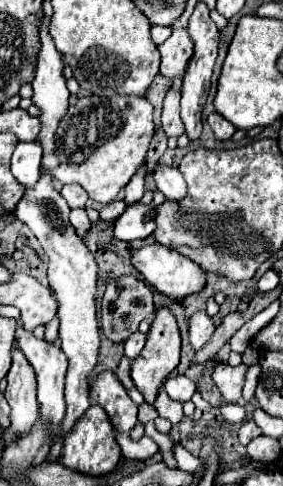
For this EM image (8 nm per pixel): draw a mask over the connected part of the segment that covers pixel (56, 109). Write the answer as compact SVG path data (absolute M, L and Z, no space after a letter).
M43 19L43 25L41 25L41 53L39 53L39 65L37 65L37 71L35 71L35 81L33 81L33 105L39 107L39 121L41 121L41 131L39 135L35 137L35 141L43 147L43 161L41 161L41 167L43 169L53 169L59 165L59 159L55 155L55 131L59 127L59 121L61 117L67 113L67 99L69 99L69 91L67 91L67 85L65 85L65 77L63 77L63 61L61 61L61 55L57 53L55 45L53 45L53 39L49 35L49 21Z

